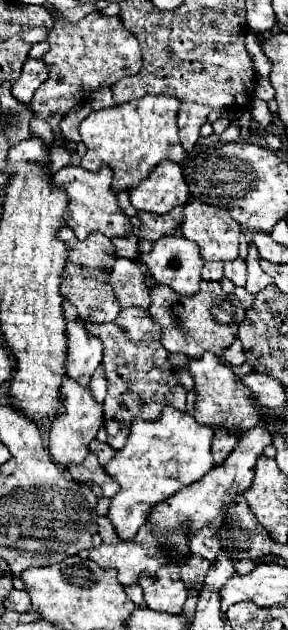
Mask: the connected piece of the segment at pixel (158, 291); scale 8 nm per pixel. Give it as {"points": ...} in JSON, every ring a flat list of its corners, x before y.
{"points":[[202,281,202,289,196,295,184,297,172,291,168,285,154,287,154,303,148,307,148,315,162,327,162,345,170,351,182,351,192,359,202,357,210,351,216,357,222,357,224,347,236,337,236,327,244,319,242,303,234,293,224,293,218,281]]}

